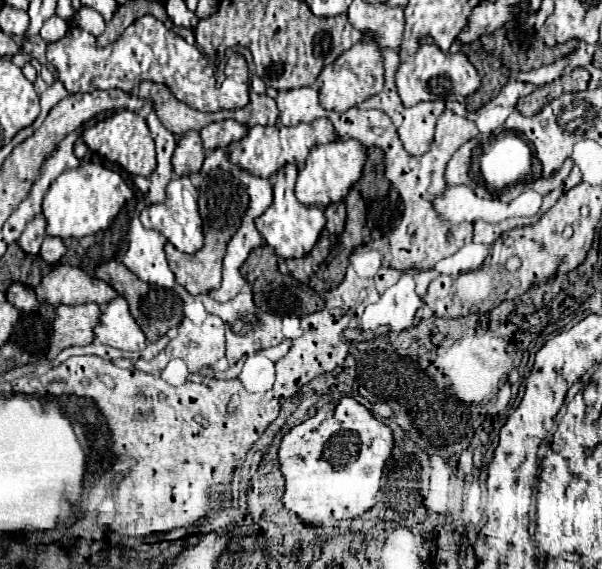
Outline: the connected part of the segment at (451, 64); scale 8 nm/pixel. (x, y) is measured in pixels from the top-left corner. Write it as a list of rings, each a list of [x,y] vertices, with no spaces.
[[[422,45],[414,57],[408,57],[400,63],[396,71],[396,89],[406,107],[412,107],[422,101],[446,99],[446,97],[466,97],[480,87],[480,77],[472,63],[462,55],[450,55],[440,51],[436,45]]]

